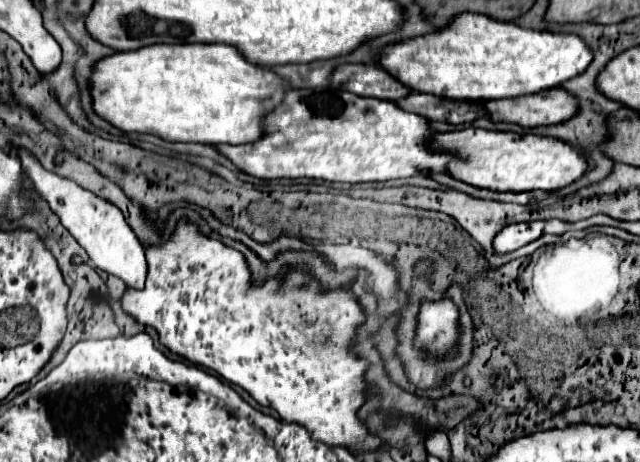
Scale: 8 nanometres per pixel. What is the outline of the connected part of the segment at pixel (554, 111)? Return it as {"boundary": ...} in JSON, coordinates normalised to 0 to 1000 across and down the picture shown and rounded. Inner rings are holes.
{"boundary":[[[861,193],[861,201],[842,201],[842,210],[811,210],[811,219],[764,219],[755,223],[773,253],[770,262],[789,262],[789,266],[808,266],[817,275],[848,275],[848,271],[870,271],[895,258],[905,245],[905,214],[883,197],[883,193]]]}

